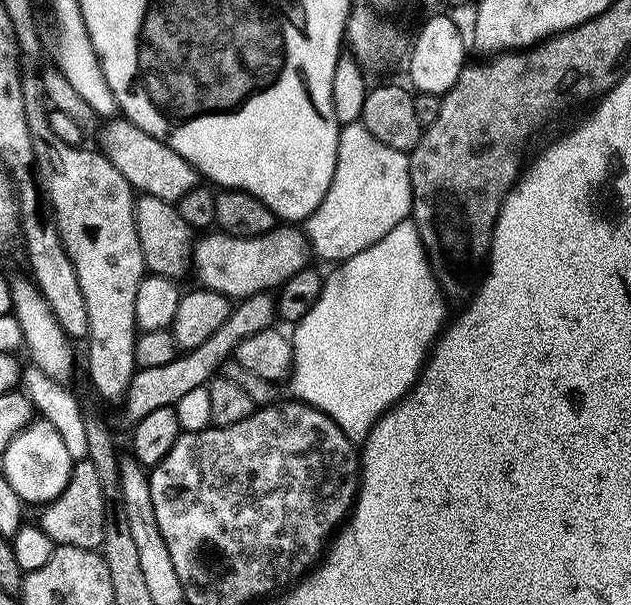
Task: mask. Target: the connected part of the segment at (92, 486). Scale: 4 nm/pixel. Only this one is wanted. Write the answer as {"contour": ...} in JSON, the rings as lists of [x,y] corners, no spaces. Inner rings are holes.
{"contour":[[[88,458],[82,459],[81,462],[74,462],[73,472],[63,489],[63,493],[59,493],[59,497],[44,504],[40,511],[39,526],[43,529],[43,533],[47,533],[47,537],[53,539],[54,544],[97,551],[103,541],[103,529],[105,528],[105,490],[103,489],[103,481],[99,481],[99,472],[95,469],[93,462]]]}

